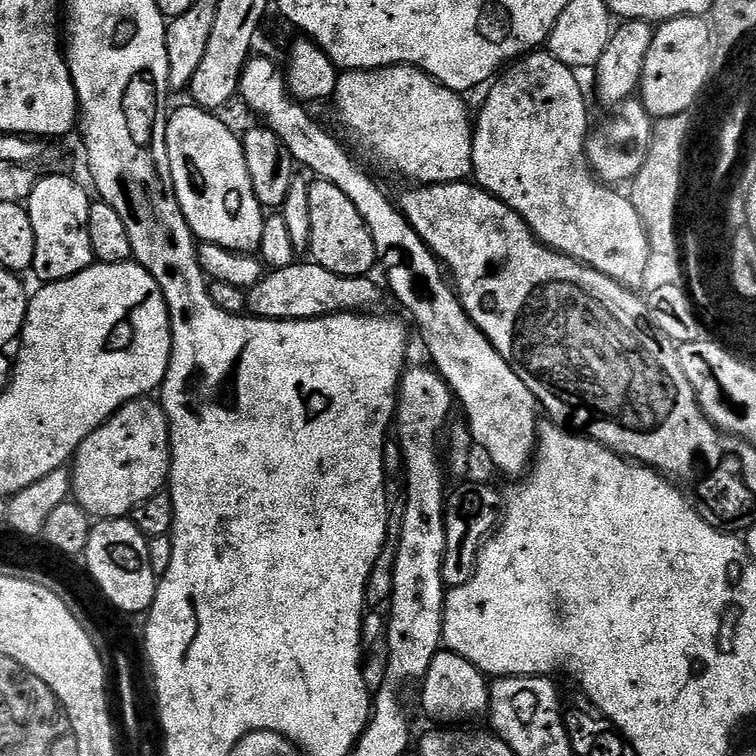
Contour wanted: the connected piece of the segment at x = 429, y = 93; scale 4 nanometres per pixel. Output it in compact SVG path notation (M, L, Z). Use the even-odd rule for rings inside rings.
M395 64L393 68L372 68L368 72L353 72L344 70L340 72L340 80L336 84L336 116L340 119L340 124L377 160L380 164L385 164L392 172L397 172L400 176L405 176L408 182L419 186L422 184L454 184L464 182L473 175L472 171L472 134L474 131L473 121L468 120L468 108L464 105L465 97L458 92L452 92L446 86L442 86L433 76L428 76L420 68L413 68L411 64Z

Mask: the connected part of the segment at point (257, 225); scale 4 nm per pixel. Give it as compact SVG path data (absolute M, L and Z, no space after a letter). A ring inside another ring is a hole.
M187 106L188 108L180 108L171 113L168 118L168 129L166 130L166 150L170 158L170 174L174 178L174 190L178 198L178 206L182 206L182 214L186 218L186 222L190 226L193 236L197 241L213 244L214 246L222 246L226 250L234 250L235 252L255 253L262 242L262 226L264 225L265 209L261 208L258 198L254 194L254 186L250 186L250 170L246 170L246 154L242 154L242 146L240 145L241 137L235 136L226 125L219 119L219 115L206 112L203 108L195 106Z

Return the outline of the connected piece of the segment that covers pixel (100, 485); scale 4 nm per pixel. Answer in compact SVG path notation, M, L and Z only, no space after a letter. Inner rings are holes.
M156 398L132 400L81 442L70 468L71 495L89 516L118 520L131 514L138 502L165 491L171 463L172 446L163 404Z

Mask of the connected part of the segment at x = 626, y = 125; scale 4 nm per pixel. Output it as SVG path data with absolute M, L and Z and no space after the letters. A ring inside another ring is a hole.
M629 98L623 100L618 106L618 110L613 116L608 116L600 125L591 129L590 135L586 141L586 153L588 155L589 165L597 177L601 181L607 182L612 186L620 186L620 183L631 182L638 174L644 160L646 160L647 152L651 146L651 132L654 123L654 117L650 115L644 108L644 103L639 98Z

